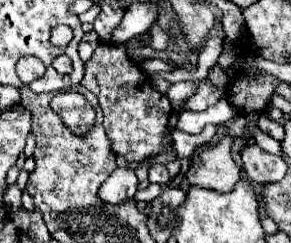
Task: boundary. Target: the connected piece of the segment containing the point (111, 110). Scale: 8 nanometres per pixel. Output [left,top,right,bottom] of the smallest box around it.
[81,44,171,162]

